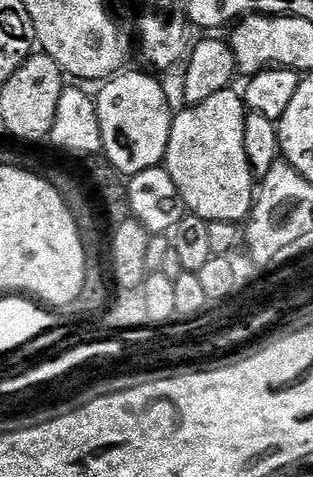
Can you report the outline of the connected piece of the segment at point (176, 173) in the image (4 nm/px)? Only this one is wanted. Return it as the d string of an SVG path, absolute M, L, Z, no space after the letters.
M229 88L218 92L214 96L210 96L210 100L202 100L202 104L197 106L185 105L184 111L177 113L172 120L170 128L170 140L166 144L166 152L162 163L163 169L170 176L170 180L174 180L174 184L180 193L180 200L183 209L189 214L197 214L204 222L217 222L218 220L226 220L227 222L243 223L248 215L252 213L252 204L254 201L254 175L248 166L248 157L246 156L246 136L244 135L244 120L246 117L246 107L243 97L239 93L235 94L235 89Z

